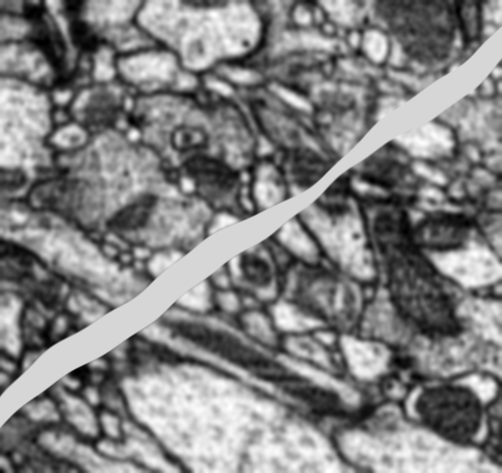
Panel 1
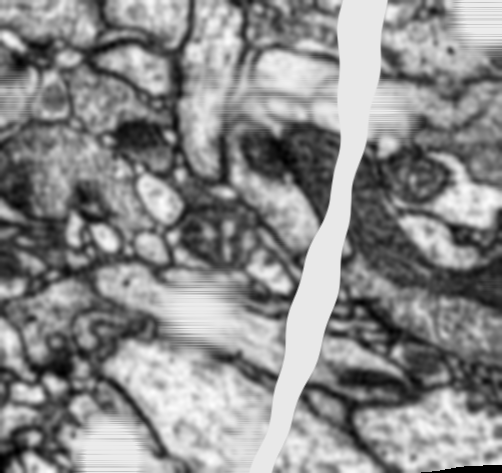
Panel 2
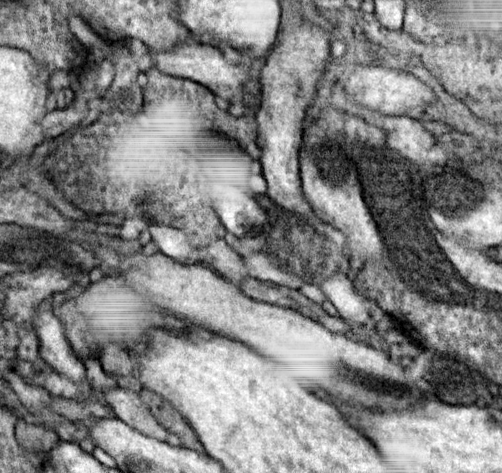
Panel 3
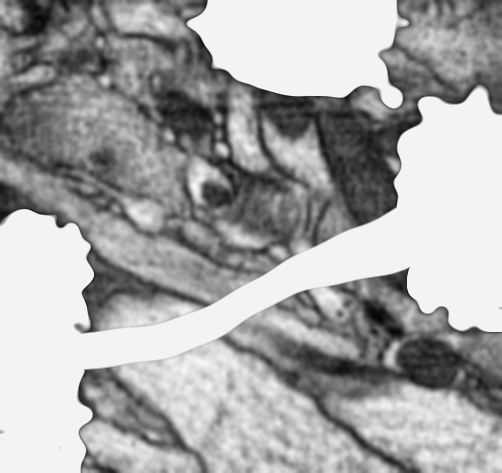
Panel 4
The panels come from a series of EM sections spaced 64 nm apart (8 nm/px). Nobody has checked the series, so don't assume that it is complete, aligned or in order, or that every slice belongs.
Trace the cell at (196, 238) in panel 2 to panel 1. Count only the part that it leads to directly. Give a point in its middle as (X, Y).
(306, 304)

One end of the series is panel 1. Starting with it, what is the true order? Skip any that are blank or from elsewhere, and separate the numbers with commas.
1, 4, 3, 2

